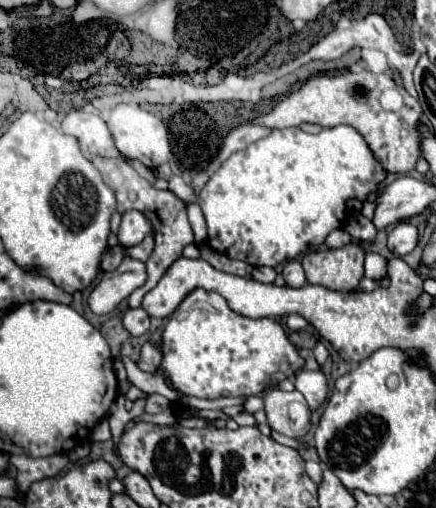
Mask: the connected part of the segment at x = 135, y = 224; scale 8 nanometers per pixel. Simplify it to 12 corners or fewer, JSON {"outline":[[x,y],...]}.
{"outline":[[139,210],[123,214],[117,238],[131,248],[151,232]]}

